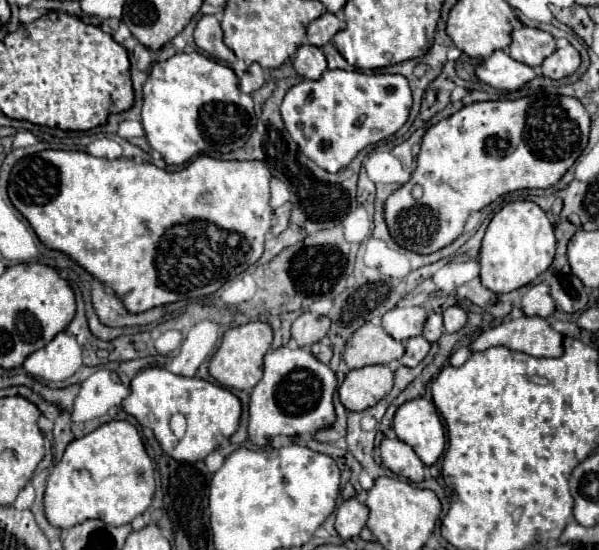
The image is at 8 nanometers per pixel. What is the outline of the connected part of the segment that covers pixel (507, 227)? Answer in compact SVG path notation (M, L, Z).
M533 201L507 203L499 213L495 213L483 237L483 247L479 253L481 283L495 293L509 293L513 289L531 283L551 265L555 245L557 245L555 229L547 219L547 213L537 203Z

